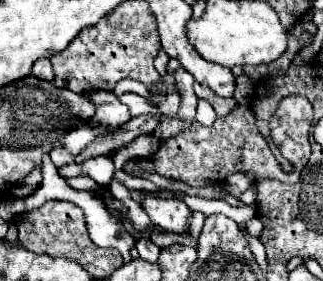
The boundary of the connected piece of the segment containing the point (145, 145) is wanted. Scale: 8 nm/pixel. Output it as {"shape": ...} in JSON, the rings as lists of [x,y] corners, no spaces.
{"shape":[[[144,134],[120,149],[113,156],[115,169],[122,169],[124,164],[133,157],[150,157],[159,148],[160,141],[152,134]]]}

